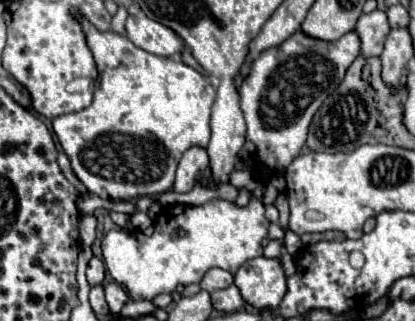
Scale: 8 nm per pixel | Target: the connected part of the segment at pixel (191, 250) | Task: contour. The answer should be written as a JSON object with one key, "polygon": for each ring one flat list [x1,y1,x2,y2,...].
{"polygon":[[250,198,246,208,238,208,228,200,210,200,202,206,168,206,156,218,156,228,152,236,142,236,136,230,110,230,102,238,102,256,110,276,128,290,134,300,152,300,158,294,170,294,176,286,198,284,210,268,222,268,236,272,246,260,262,256,262,238,268,236,270,222,264,216,264,204,256,198]]}

